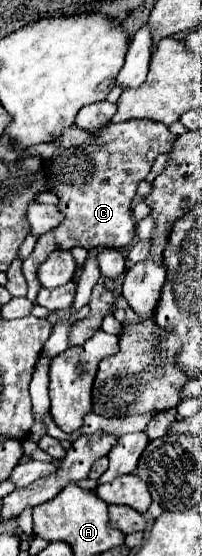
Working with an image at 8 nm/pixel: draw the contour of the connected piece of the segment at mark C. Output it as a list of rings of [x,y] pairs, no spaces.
[[[133,119],[117,125],[109,123],[99,127],[95,133],[81,131],[73,125],[67,127],[55,141],[27,149],[29,155],[39,157],[47,167],[47,189],[59,197],[57,207],[63,215],[63,221],[53,231],[39,235],[33,253],[23,261],[29,299],[35,299],[41,289],[37,283],[37,269],[51,251],[71,247],[123,249],[131,243],[135,237],[133,197],[137,195],[137,185],[151,171],[155,157],[173,149],[175,139],[177,137],[171,135],[163,123]]]

